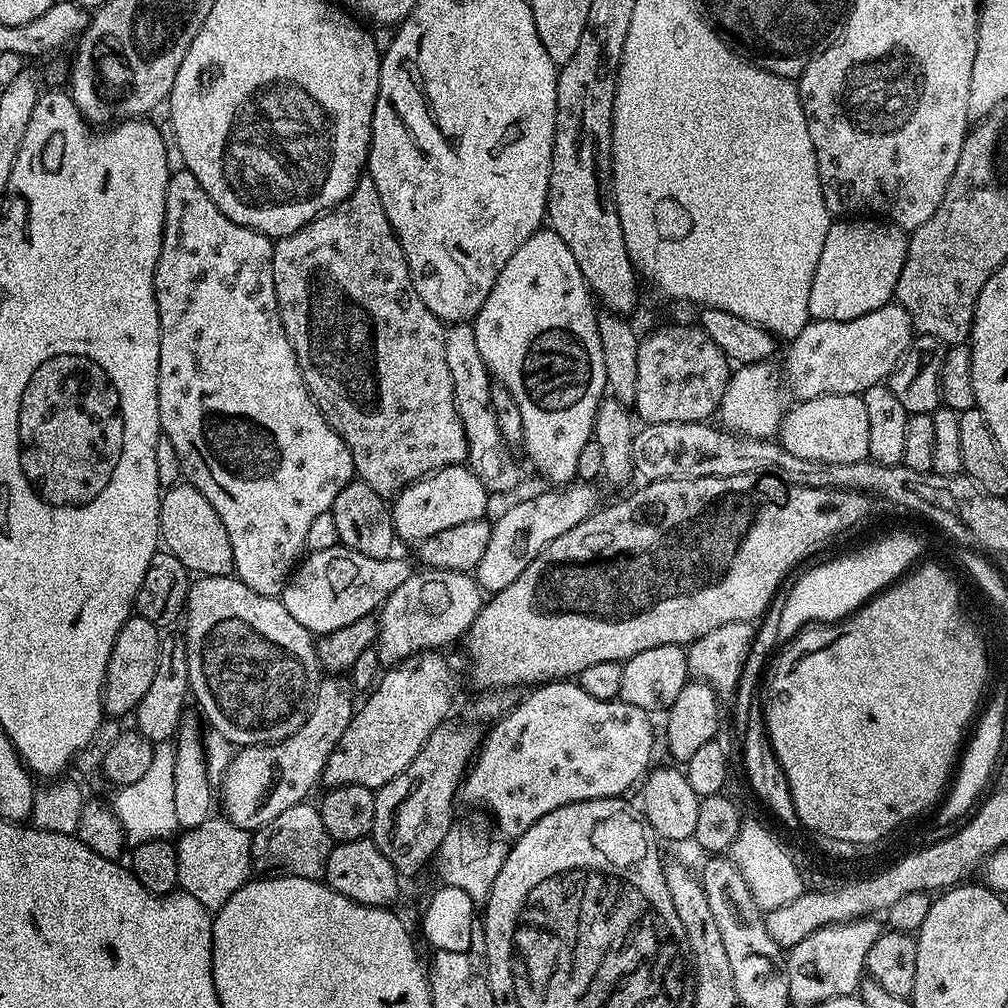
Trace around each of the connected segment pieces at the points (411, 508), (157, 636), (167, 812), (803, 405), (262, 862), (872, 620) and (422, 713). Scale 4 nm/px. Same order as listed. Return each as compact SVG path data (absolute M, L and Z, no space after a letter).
M467 465L444 467L409 484L393 499L392 527L403 541L419 544L442 530L464 522L485 519L490 493Z
M135 614L129 616L114 642L110 662L104 679L104 711L109 717L120 718L135 713L138 702L146 695L154 670L158 670L158 650L162 639L161 629Z
M171 741L153 745L154 757L150 768L137 782L123 785L117 792L112 809L124 831L125 841L132 846L142 842L171 839L178 831L174 805L175 747Z
M863 395L819 396L800 400L797 408L789 407L780 423L778 442L790 454L807 460L845 464L868 459L870 422L866 419Z
M312 802L295 804L290 806L290 810L278 814L274 822L266 822L266 826L252 832L252 867L260 874L323 881L333 847L332 837L328 835L326 826L322 826L319 807Z
M923 564L913 567L891 587L873 596L847 618L839 622L817 623L815 626L804 628L785 647L789 648L777 658L776 665L768 676L768 685L764 688L764 694L762 693L763 716L768 738L788 779L797 817L801 825L804 828L808 827L817 837L829 836L857 846L872 844L875 840L882 839L891 828L914 819L919 812L926 811L932 803L935 805L945 795L950 777L957 767L958 757L966 740L964 727L968 723L971 725L977 715L976 703L984 692L984 679L989 679L990 676L990 660L988 662L984 644L980 641L975 626L964 617L964 612L960 609L960 592L956 589L955 582L938 565Z
M440 650L419 652L389 667L367 693L368 701L353 711L350 726L324 767L323 783L328 788L343 784L378 789L389 784L422 750L426 738L449 719L452 699L460 680L456 668Z

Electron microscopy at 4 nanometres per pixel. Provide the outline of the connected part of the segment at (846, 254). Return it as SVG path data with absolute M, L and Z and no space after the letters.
M840 218L828 227L822 258L810 286L808 314L814 320L862 318L896 295L898 274L908 253L908 236L900 225L880 218Z

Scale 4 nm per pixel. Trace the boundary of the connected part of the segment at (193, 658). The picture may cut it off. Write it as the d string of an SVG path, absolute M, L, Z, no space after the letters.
M235 575L202 576L191 581L188 590L188 603L182 620L183 623L188 623L182 629L186 658L188 659L188 687L194 700L200 703L200 708L204 711L203 719L205 721L208 719L212 723L211 731L224 735L233 746L276 744L279 740L293 736L308 721L312 711L312 702L316 699L316 691L322 679L320 653L316 650L316 640L313 634L308 632L306 626L300 625L297 619L286 610L286 606L280 598L266 594L254 594L254 590L250 590L250 586L237 580Z

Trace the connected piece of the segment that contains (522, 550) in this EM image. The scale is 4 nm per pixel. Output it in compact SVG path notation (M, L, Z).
M573 482L561 487L556 492L544 492L537 500L520 500L512 504L497 520L491 521L492 533L490 534L490 546L486 546L486 554L482 554L482 562L474 569L477 584L485 593L495 594L506 590L510 582L554 542L566 530L574 530L578 522L582 522L597 511L596 492L593 485L588 482Z

